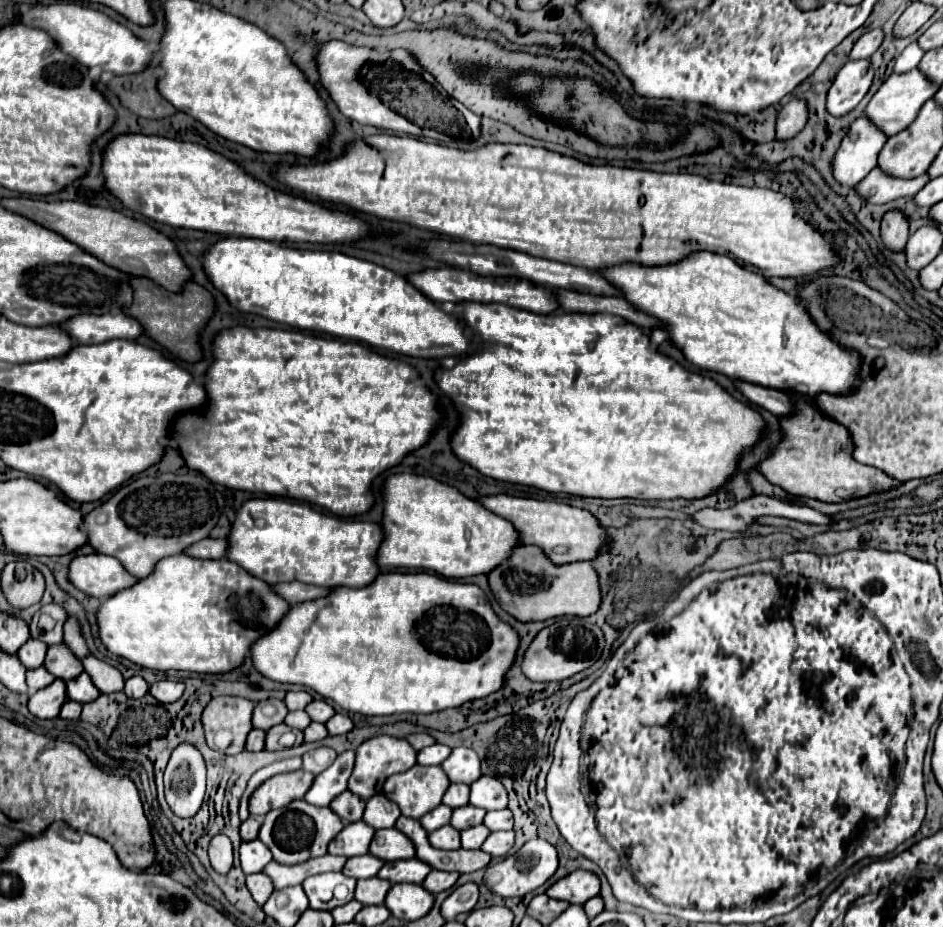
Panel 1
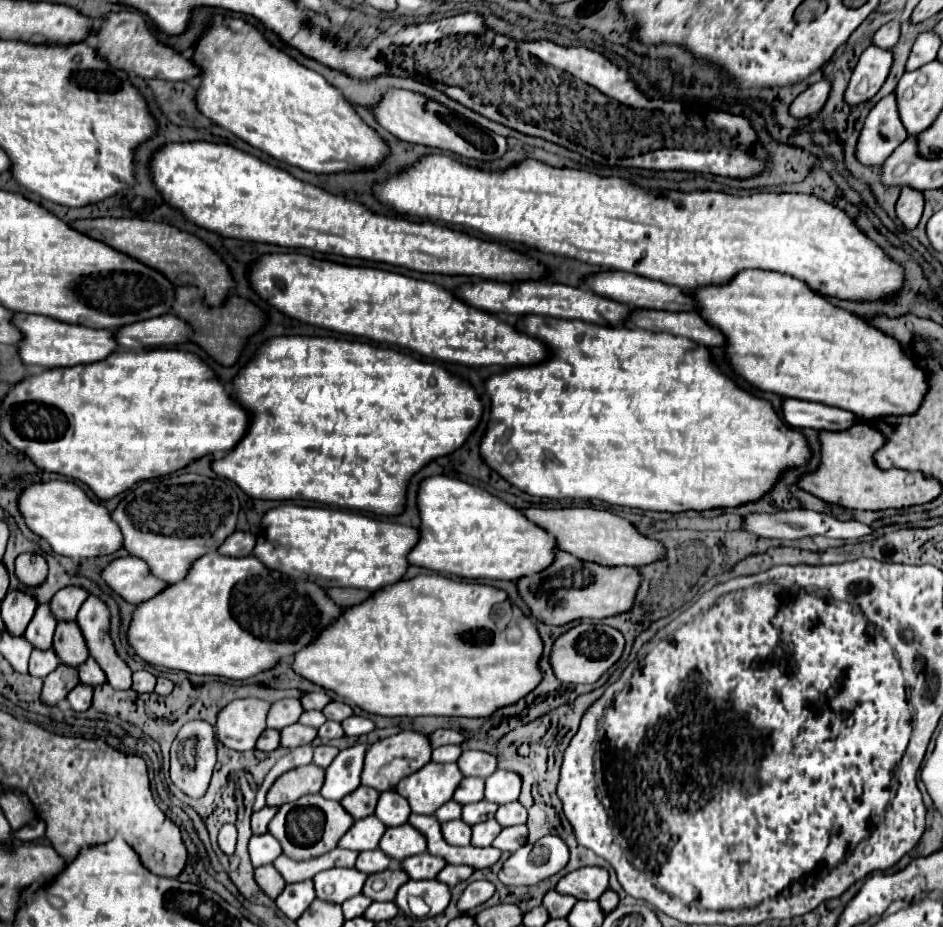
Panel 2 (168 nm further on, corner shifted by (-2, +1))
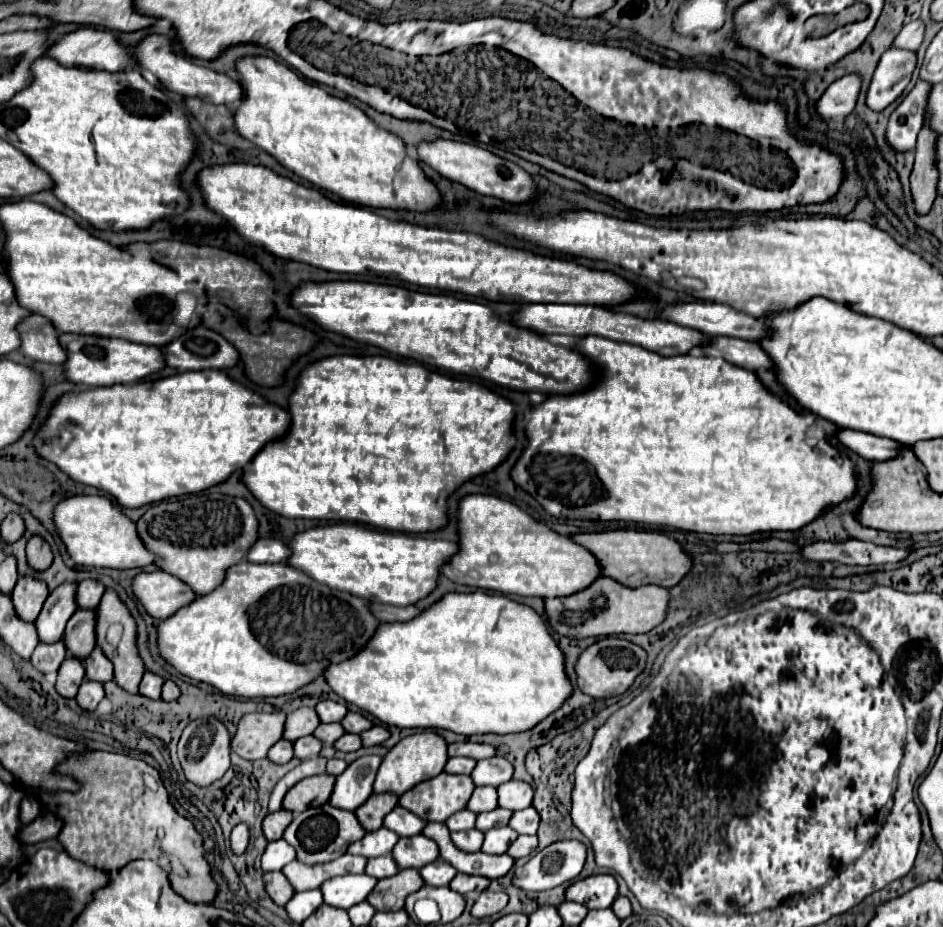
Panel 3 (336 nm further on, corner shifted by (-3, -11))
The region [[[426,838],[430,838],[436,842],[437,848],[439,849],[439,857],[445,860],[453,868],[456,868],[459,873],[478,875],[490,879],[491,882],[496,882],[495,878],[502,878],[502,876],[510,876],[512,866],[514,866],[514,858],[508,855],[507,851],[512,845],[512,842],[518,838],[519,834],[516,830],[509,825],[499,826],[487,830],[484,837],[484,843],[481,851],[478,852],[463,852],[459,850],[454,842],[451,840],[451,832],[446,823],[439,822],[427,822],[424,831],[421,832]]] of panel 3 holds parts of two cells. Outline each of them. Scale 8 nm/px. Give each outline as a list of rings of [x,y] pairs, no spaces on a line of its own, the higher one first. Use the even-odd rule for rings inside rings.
[[[427,822],[421,833],[436,842],[439,857],[456,868],[459,873],[486,877],[494,883],[495,878],[506,875],[508,878],[515,864],[514,858],[508,853],[491,855],[485,854],[484,851],[468,853],[459,850],[451,840],[451,832],[446,823]]]
[[[509,825],[491,828],[485,833],[481,851],[491,855],[505,854],[518,836],[518,832]]]

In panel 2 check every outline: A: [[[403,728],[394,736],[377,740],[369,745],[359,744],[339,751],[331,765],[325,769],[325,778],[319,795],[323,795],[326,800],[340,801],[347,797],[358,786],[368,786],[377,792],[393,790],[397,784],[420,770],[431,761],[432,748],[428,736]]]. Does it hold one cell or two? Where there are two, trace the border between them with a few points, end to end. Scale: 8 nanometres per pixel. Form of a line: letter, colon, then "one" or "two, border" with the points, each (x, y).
A: two, border (368, 745), (364, 753), (359, 777), (361, 784)

